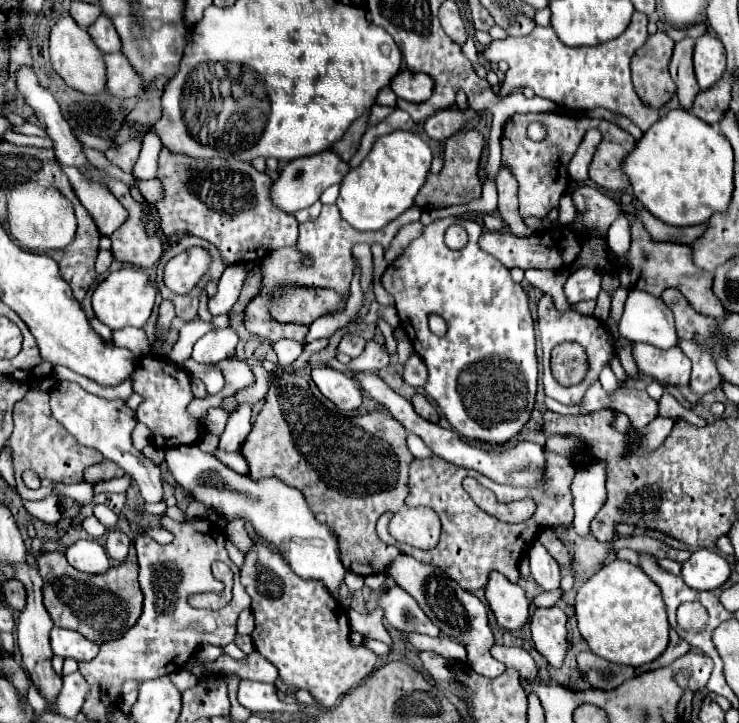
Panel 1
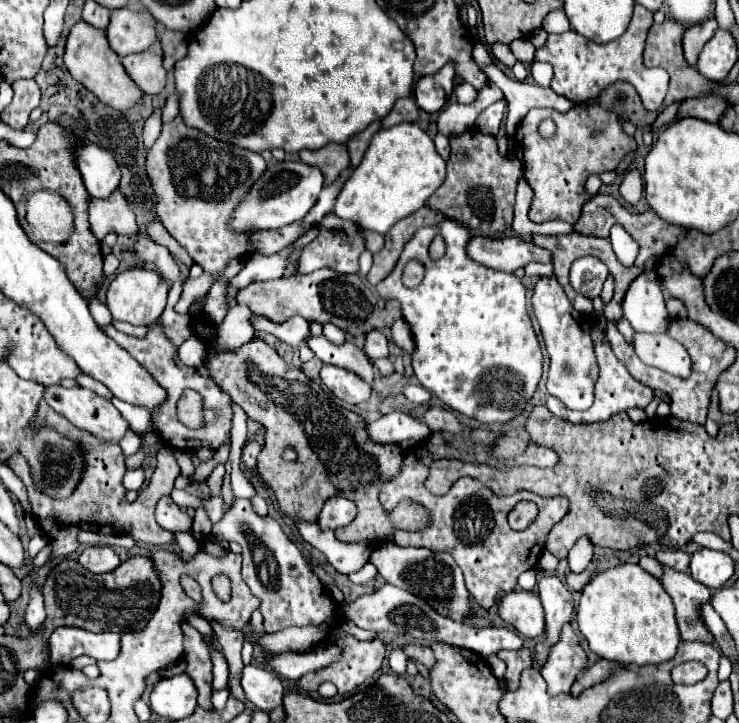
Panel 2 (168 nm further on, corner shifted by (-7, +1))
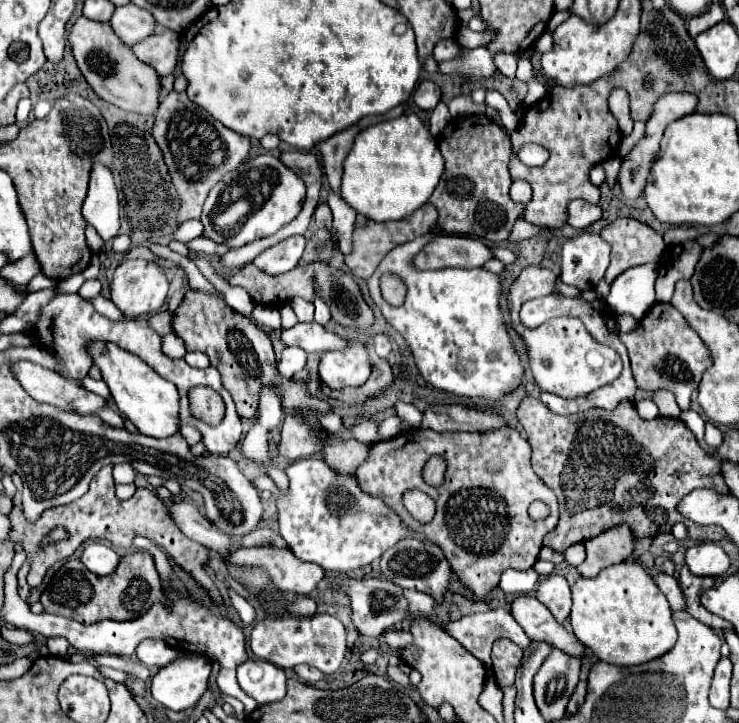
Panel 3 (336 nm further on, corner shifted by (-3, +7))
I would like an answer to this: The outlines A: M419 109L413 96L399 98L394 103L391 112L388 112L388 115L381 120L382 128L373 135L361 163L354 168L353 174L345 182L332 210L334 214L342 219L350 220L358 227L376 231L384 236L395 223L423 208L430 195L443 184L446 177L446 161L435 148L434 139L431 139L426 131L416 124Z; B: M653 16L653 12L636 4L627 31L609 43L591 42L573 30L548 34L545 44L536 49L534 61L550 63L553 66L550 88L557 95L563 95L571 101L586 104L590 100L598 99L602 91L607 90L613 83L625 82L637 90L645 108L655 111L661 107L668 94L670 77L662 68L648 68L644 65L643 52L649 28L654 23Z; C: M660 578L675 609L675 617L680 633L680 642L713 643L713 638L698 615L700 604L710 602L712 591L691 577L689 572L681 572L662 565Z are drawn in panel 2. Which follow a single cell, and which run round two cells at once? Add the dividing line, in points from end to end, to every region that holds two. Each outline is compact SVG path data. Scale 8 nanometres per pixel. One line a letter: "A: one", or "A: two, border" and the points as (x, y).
A: two, border (415, 122), (402, 122), (388, 128), (382, 128)
B: one
C: one

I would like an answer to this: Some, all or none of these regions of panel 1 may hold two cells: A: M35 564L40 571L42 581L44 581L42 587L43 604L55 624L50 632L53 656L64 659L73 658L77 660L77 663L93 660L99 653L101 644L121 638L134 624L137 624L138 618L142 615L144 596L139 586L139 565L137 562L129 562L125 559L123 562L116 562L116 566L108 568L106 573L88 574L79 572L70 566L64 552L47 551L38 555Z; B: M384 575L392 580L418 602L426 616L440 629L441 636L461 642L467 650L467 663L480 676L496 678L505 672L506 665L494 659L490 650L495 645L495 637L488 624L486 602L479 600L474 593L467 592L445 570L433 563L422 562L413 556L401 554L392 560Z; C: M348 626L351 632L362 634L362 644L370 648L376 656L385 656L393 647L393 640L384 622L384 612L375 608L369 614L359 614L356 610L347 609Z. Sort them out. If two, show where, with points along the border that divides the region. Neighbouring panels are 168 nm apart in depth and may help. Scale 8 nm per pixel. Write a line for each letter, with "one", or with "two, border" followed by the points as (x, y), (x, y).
A: two, border (55, 627), (74, 629), (99, 645)
B: one
C: two, border (362, 636), (366, 635), (381, 640), (391, 647)

